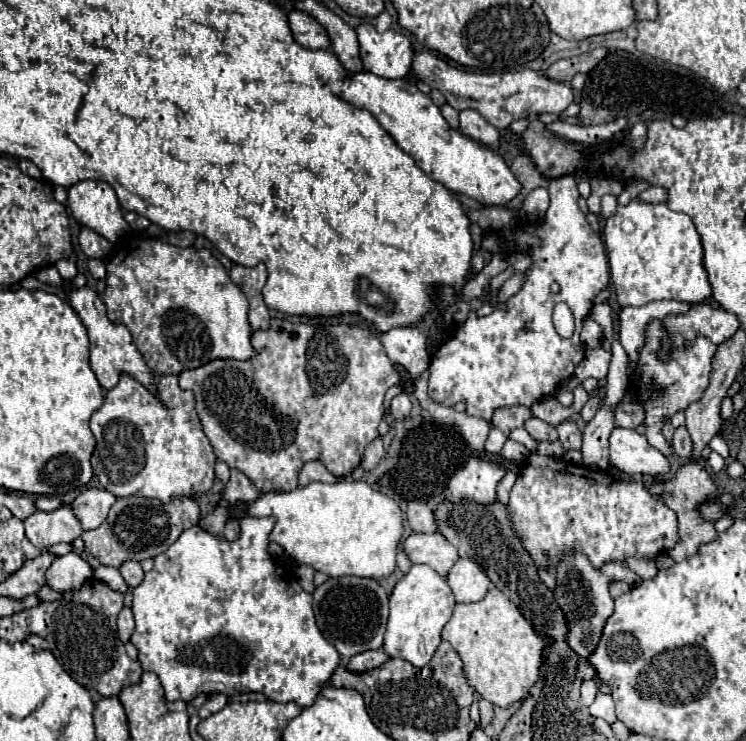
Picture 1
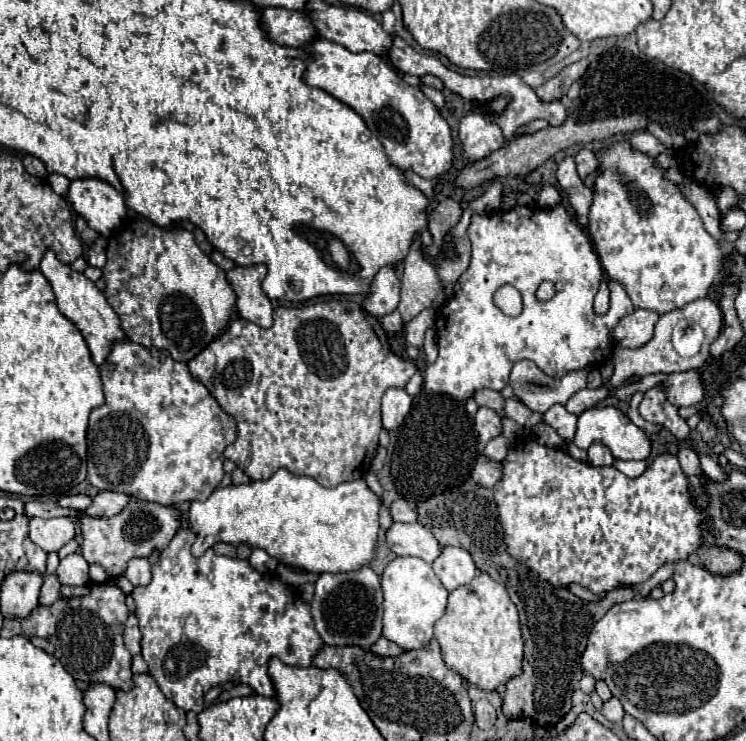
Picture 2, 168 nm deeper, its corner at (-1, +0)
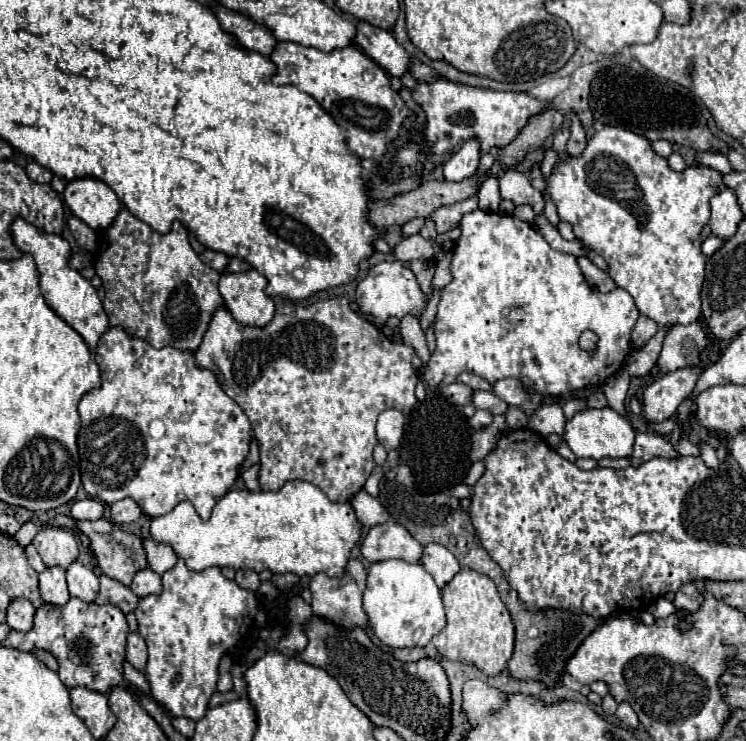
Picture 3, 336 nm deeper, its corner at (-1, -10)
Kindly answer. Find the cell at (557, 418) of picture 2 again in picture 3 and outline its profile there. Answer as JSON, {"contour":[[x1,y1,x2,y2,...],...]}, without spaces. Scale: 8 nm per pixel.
{"contour":[[546,404,542,408,538,408,528,422,528,428,538,432,540,436,550,436,550,434,558,434,562,436,564,428,566,428,566,416,562,412,562,406,558,404]]}

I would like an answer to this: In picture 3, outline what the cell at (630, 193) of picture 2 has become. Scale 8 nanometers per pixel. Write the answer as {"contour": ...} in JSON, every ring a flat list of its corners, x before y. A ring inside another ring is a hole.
{"contour":[[606,126,588,140,580,158,558,162,546,184,560,220,570,222,576,238,606,260,608,276,634,298,642,316,652,318,658,326,690,324,700,320,700,294,708,262,702,252,700,230,710,220,710,198,724,188,720,172,692,166,684,172,674,172,668,168,664,158,652,152,650,142,644,136,624,128],[620,186,636,186,636,192,630,190,620,194]]}

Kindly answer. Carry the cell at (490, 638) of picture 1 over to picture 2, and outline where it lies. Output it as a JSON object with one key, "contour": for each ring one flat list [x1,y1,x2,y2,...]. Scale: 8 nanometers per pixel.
{"contour":[[478,572,472,582,456,588,448,596,448,608,446,614,434,624,434,638,440,644,444,662,456,670,464,680,476,684,482,690,496,690,502,684,506,684,518,670,522,668,522,632,518,622,518,610,510,602,510,596,506,594,506,588,492,580,486,572]]}

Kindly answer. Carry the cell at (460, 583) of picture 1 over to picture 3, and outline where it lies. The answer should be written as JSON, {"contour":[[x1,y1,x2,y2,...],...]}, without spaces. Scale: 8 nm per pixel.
{"contour":[[442,544,424,546,422,566,430,572,430,576,438,584,438,588,444,588,462,570,462,566,454,558,454,554,448,548,444,548]]}

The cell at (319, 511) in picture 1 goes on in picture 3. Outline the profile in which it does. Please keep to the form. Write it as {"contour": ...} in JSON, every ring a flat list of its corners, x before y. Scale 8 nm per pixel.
{"contour":[[288,480,276,492,230,490,214,506,212,516,208,520,202,520,190,502,180,502,172,512,152,520,150,534,156,542,172,544,176,554,182,556,186,566,194,572,200,572,210,566,230,566,234,570,250,568,254,572,262,572,264,568,268,568,274,574,292,572,298,576,314,576,318,572,324,572,330,578,338,578,342,576,342,572,346,572,346,564,352,558,352,550,360,540,362,524,350,502,330,502,326,494,314,484,304,480]]}

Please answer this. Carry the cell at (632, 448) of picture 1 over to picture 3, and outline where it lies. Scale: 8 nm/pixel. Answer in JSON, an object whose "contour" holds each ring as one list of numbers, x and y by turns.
{"contour":[[588,408,578,412,572,420,566,422,566,432,564,432,564,440,568,442,570,450,578,456,578,458,628,458,632,454,634,448,634,428,630,426,630,422,620,416,618,412,614,412,612,408]]}

